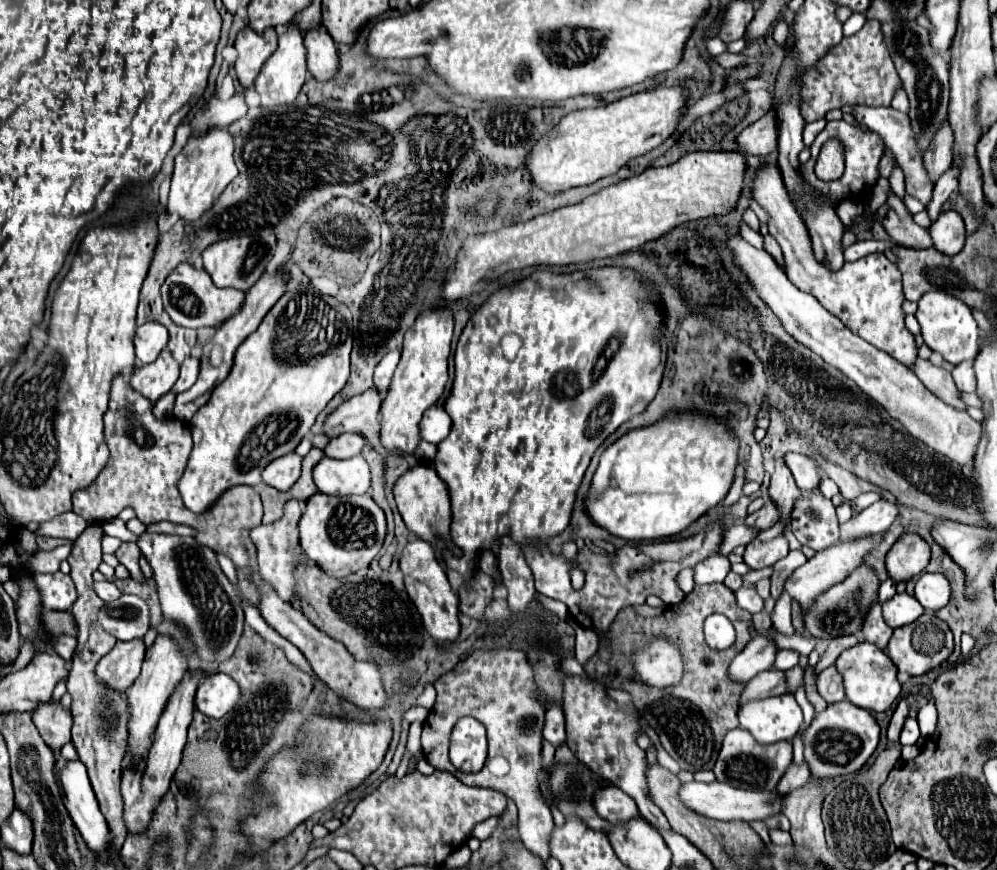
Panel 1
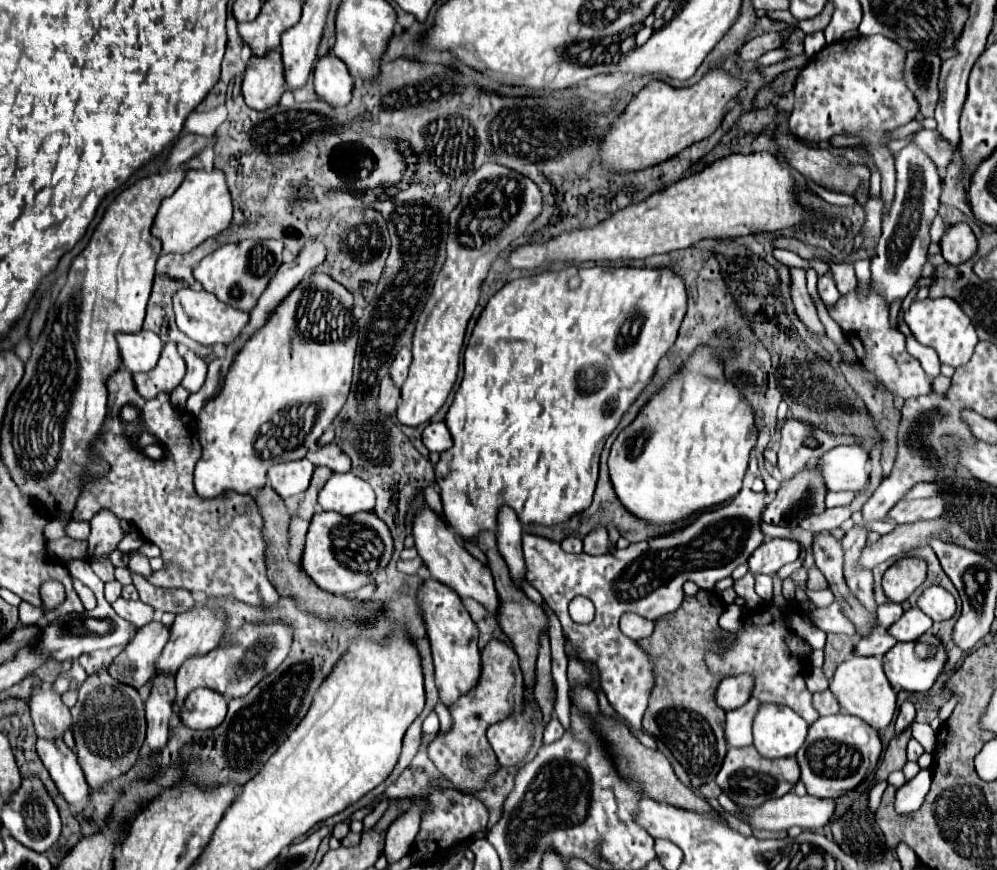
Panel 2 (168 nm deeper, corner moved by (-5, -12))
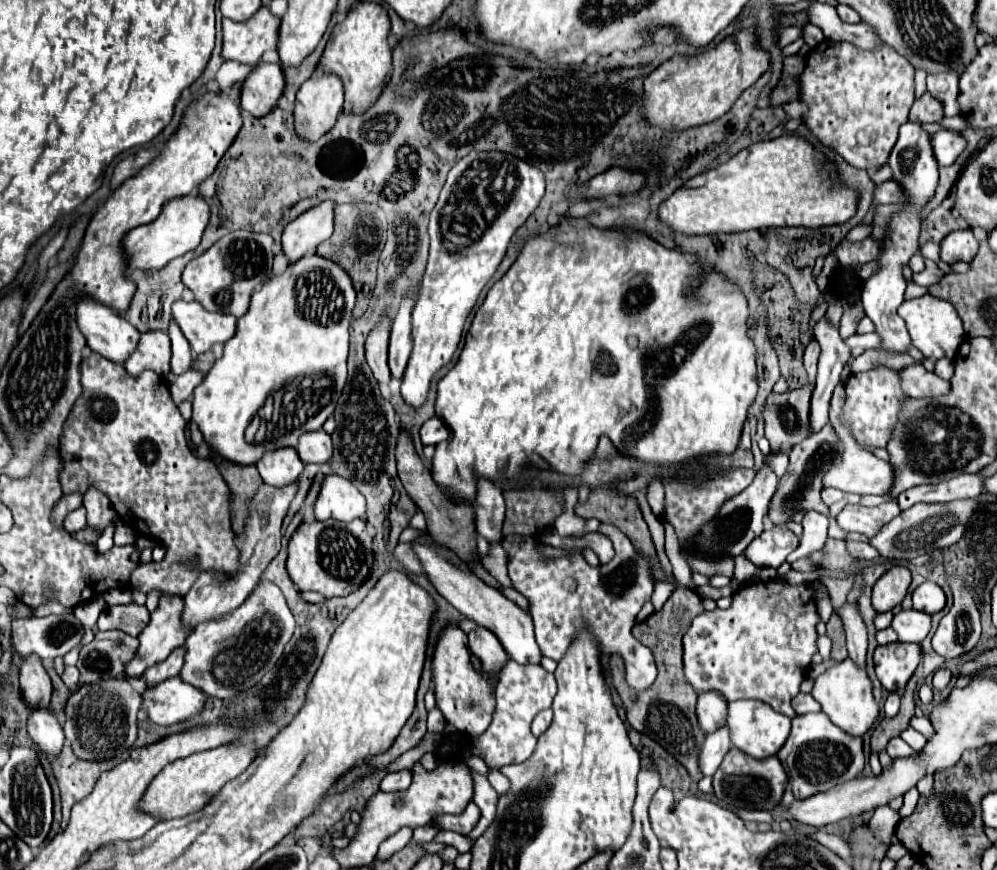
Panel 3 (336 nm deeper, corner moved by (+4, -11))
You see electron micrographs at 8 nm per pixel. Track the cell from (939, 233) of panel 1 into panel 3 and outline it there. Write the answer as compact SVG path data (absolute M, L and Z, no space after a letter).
M970 229L952 231L940 243L940 259L948 265L956 261L972 261L978 253L978 239Z

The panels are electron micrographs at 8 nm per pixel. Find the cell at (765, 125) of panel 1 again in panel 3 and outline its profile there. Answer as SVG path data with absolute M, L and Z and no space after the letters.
M886 181L886 183L878 185L874 191L874 197L878 203L902 203L902 201L906 201L906 195L896 181Z

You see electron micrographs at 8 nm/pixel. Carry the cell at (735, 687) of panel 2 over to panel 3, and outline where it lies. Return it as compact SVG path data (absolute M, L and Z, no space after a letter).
M714 691L698 695L696 715L700 729L706 735L714 733L726 723L726 699L722 699L722 695L714 695Z

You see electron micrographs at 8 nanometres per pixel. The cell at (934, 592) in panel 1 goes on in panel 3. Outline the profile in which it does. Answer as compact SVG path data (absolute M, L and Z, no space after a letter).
M924 581L922 585L918 585L912 593L912 599L914 599L914 609L926 611L930 615L942 611L946 605L944 591L932 581Z

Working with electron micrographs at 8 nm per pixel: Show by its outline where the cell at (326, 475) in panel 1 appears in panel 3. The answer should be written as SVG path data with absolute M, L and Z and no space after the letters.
M328 475L324 479L322 491L314 505L314 517L318 521L352 521L362 517L366 511L366 501L362 493L340 475Z

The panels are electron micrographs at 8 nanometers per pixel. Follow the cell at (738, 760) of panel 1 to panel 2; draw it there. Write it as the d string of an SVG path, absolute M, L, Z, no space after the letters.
M753 746L729 748L715 780L735 804L763 804L765 800L781 798L799 782L799 764L795 758L763 758Z

